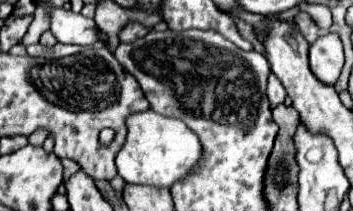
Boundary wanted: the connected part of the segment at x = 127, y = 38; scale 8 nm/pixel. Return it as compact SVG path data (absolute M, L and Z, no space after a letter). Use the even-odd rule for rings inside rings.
M127 22L119 32L119 42L133 42L133 40L145 36L147 32L149 32L149 28L141 26L139 22Z

